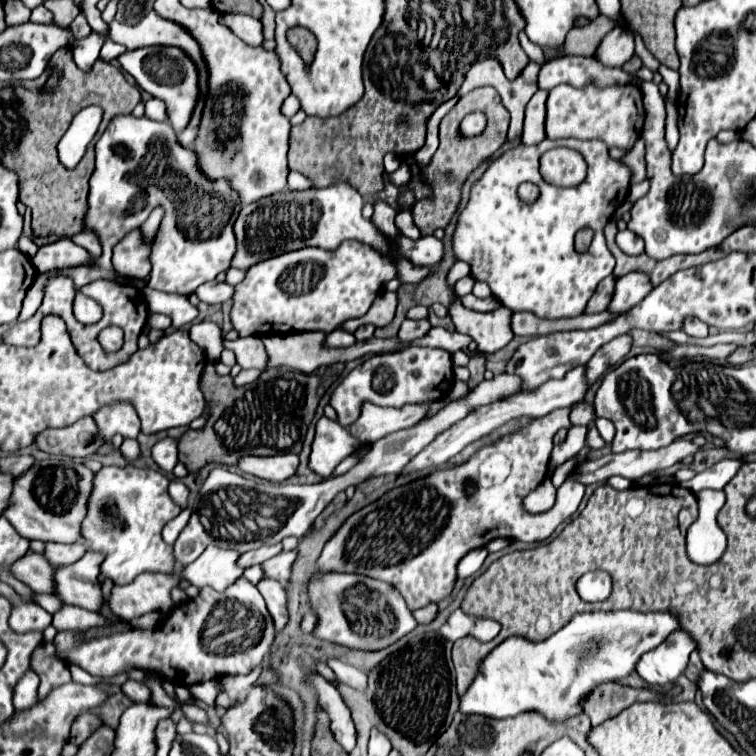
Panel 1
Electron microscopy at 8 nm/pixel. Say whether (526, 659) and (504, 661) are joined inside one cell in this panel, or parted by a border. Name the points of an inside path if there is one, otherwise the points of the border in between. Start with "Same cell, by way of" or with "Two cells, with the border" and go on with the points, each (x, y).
Same cell, by way of (509, 656)

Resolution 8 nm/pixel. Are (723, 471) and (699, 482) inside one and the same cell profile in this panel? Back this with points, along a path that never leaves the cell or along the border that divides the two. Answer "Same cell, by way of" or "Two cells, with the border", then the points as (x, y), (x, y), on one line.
Same cell, by way of (711, 476)

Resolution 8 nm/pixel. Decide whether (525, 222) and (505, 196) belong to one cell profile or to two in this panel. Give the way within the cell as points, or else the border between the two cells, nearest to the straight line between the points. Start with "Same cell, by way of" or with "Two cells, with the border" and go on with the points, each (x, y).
Same cell, by way of (515, 211)

